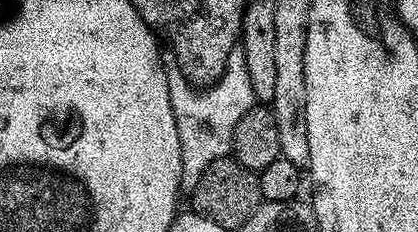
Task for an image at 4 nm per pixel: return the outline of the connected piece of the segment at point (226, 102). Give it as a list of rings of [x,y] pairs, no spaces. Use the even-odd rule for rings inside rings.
[[[234,47],[229,54],[225,73],[213,87],[195,89],[178,73],[170,80],[168,97],[172,101],[176,117],[176,133],[180,137],[182,185],[183,188],[193,189],[200,181],[204,169],[212,165],[212,161],[227,158],[231,154],[236,125],[240,117],[244,117],[244,113],[248,113],[251,107],[255,106],[252,81],[249,80],[242,47]]]

